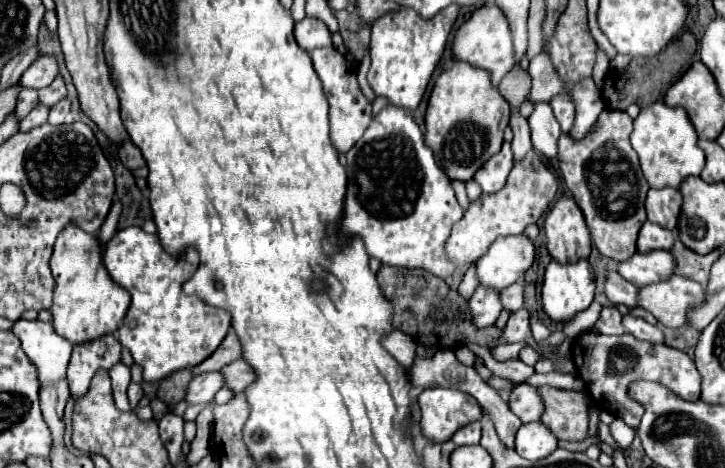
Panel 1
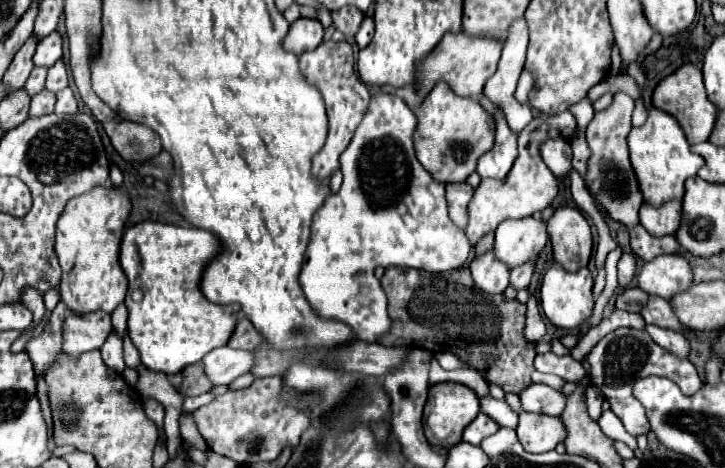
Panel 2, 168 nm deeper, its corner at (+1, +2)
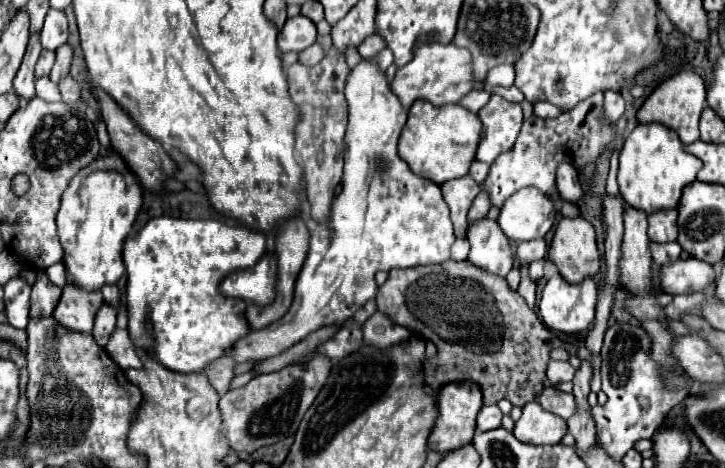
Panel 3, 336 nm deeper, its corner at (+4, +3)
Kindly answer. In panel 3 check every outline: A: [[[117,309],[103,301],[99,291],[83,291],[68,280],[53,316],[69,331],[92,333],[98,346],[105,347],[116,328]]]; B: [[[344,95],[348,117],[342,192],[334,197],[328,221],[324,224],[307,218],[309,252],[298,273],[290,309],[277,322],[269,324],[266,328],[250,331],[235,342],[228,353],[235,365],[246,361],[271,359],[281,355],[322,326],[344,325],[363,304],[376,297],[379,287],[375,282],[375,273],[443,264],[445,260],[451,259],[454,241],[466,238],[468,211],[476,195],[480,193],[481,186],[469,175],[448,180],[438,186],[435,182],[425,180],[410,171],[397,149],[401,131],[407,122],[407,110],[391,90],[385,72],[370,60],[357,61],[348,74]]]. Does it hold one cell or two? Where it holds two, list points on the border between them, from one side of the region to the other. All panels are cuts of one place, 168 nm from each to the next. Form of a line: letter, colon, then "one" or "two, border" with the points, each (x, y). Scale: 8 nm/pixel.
A: two, border (103, 301), (95, 313), (92, 332)
B: two, border (440, 186), (441, 195), (448, 207), (448, 215), (452, 223), (453, 232), (457, 238)

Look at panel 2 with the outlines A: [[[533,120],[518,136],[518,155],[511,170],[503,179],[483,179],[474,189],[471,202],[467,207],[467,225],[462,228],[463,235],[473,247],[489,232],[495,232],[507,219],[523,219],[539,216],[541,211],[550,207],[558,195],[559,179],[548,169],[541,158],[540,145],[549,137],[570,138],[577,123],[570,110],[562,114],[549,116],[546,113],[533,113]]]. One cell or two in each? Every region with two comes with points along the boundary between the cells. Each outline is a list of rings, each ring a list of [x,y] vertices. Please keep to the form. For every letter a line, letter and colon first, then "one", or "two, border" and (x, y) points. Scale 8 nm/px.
A: one

